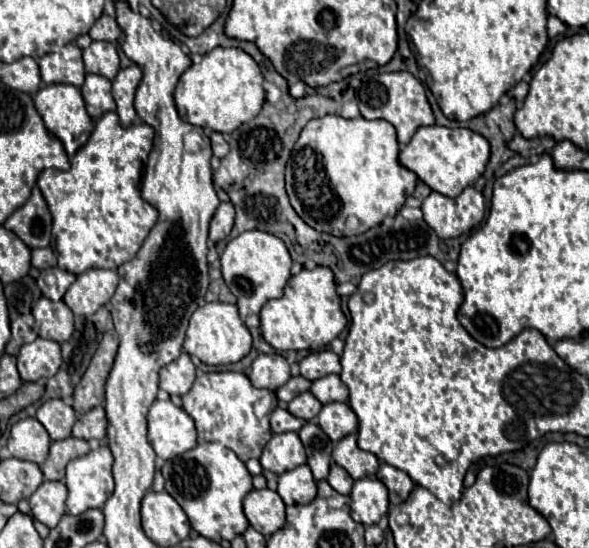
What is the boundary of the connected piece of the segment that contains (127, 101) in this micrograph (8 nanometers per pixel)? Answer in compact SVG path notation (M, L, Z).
M130 65L126 69L120 69L118 75L112 81L112 97L118 105L116 113L120 117L120 123L124 127L132 125L136 121L136 111L134 111L134 93L136 87L142 79L142 69L138 65Z

